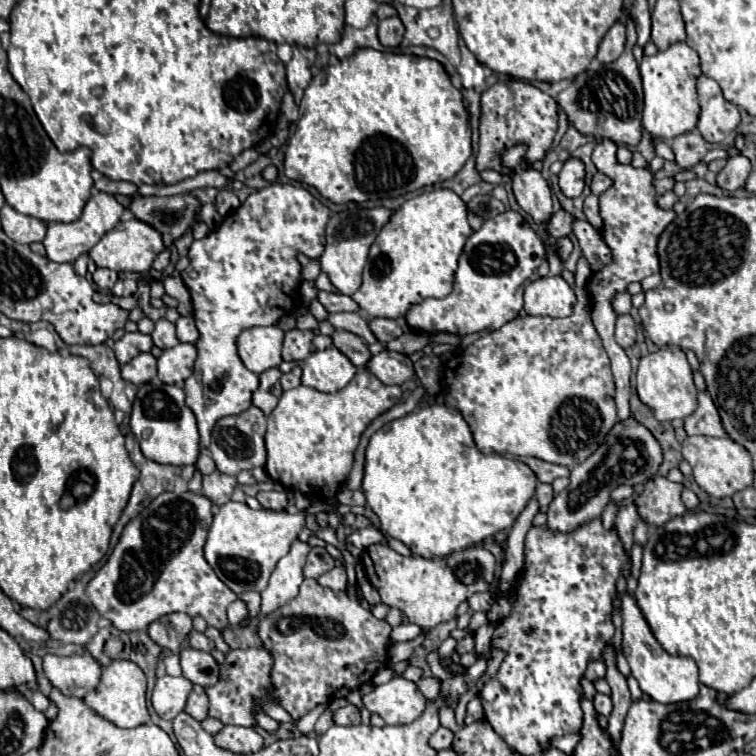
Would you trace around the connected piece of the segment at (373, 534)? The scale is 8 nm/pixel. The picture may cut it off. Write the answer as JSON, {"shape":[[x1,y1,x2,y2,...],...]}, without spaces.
{"shape":[[369,526,369,528,361,528,361,530,353,530,349,536,347,536,347,540,353,544,353,546,357,546,357,548,367,548,367,546,371,546,371,544,383,544,383,532,381,530,375,530,373,526]]}

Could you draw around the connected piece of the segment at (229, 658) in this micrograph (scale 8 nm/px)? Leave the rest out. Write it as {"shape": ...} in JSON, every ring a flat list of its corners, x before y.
{"shape":[[247,648,247,650,231,650,225,656,225,664,221,666,221,678,215,686,207,688,209,696,209,716,221,720,223,724,237,726,255,726,253,712,259,706,253,702,255,696,267,698,267,678,271,674,271,654,263,648]]}

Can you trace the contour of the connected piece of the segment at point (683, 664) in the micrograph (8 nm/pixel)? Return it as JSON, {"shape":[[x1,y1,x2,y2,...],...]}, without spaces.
{"shape":[[623,594,623,654,627,656,627,662,631,666,633,678,639,682,641,690,649,694,655,702,661,704,675,704,675,702,687,702,691,698,697,698,699,694,699,672,697,664,689,656,671,656,667,654,661,644,655,640,653,632,649,630,649,624,645,622,637,602,633,596]]}

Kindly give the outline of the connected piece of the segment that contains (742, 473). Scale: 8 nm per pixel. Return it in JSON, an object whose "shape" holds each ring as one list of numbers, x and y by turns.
{"shape":[[689,436,683,442,683,458,693,468,695,482,715,498,733,496,735,492,753,484,751,454,731,438,711,438,711,436]]}

